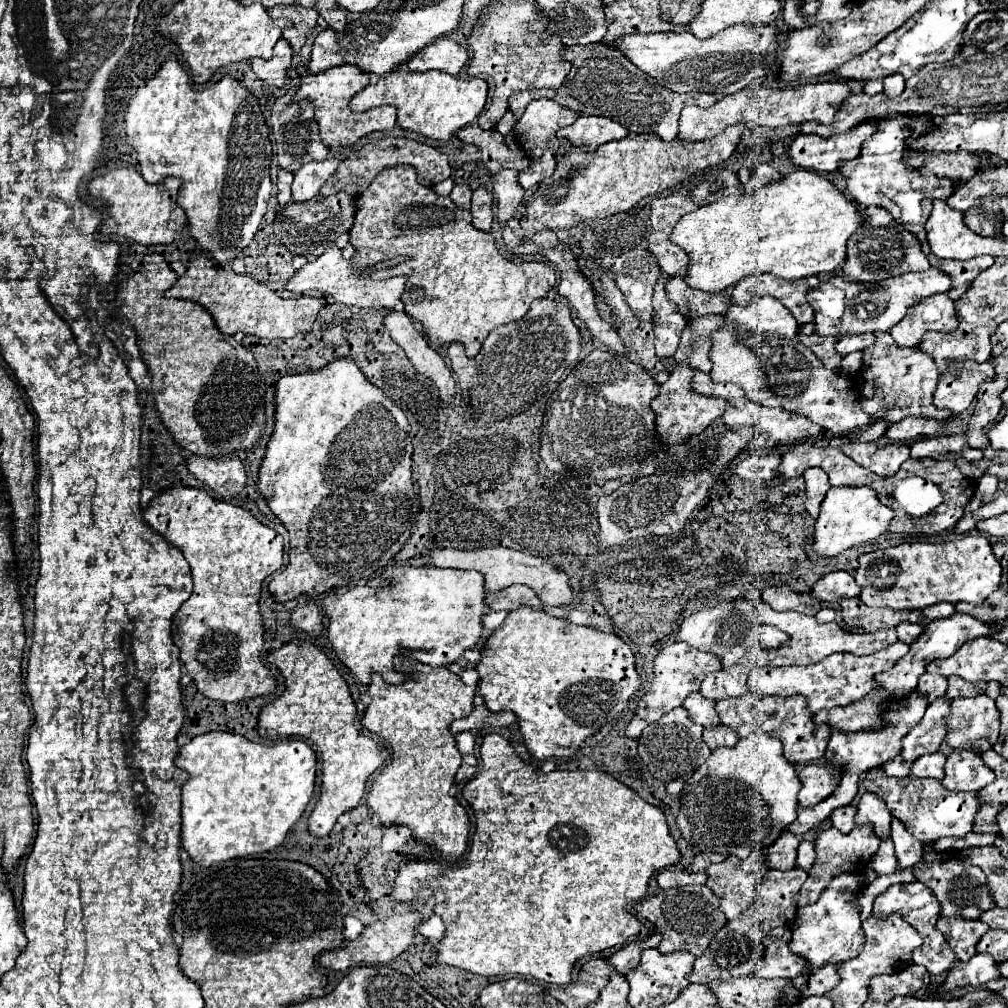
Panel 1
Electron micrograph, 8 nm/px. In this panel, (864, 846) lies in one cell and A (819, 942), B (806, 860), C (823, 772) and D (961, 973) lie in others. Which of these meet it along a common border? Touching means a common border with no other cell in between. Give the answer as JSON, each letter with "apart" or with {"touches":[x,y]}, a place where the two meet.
{"A":{"touches":[828,884]},"B":{"touches":[815,856]},"C":"apart","D":"apart"}

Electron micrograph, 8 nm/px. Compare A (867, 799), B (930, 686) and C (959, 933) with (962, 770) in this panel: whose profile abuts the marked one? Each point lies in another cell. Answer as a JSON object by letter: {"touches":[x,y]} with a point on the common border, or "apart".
{"A":"apart","B":"apart","C":"apart"}

